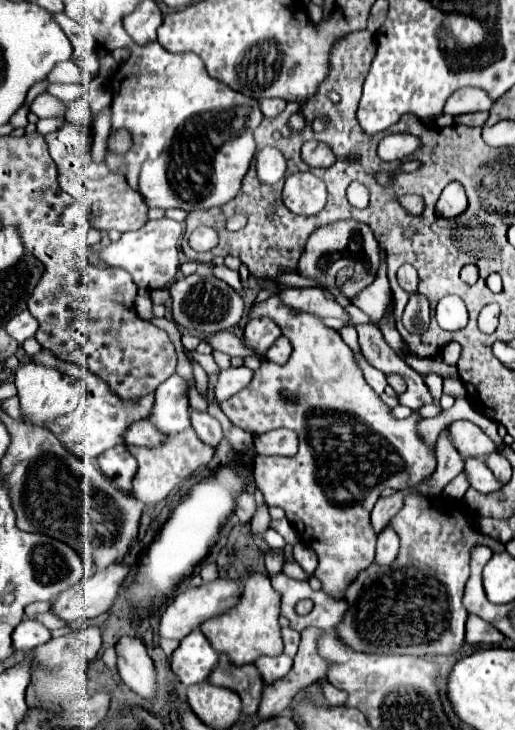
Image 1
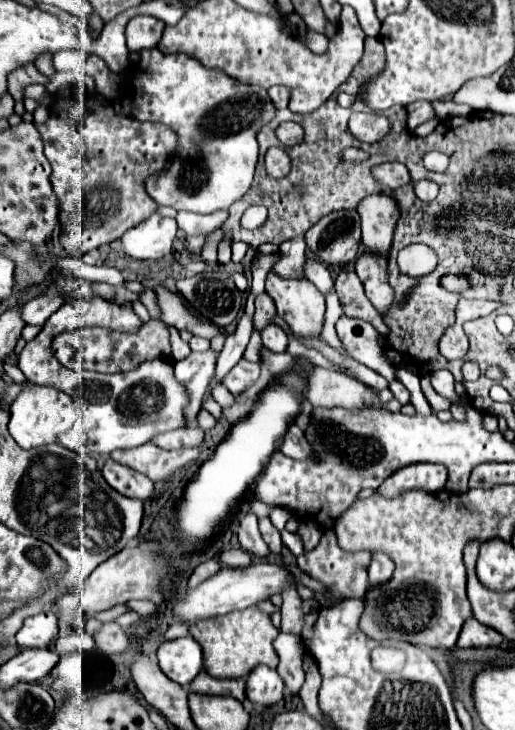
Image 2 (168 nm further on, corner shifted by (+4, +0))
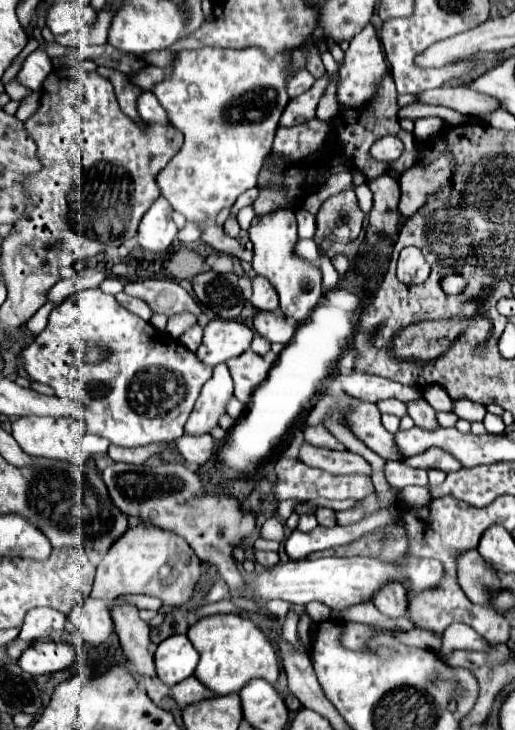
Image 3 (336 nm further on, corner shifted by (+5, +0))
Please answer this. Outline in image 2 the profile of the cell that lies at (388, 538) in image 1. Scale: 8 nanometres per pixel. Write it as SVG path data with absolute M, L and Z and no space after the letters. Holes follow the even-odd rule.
M374 553L368 573L370 573L370 585L384 585L384 583L388 583L392 579L394 563L388 559L388 555Z

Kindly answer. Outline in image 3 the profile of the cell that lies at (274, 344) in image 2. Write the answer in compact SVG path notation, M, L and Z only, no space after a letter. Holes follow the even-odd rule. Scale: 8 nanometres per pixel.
M263 311L253 319L255 333L265 337L269 343L287 345L295 335L295 323L289 321L281 311Z

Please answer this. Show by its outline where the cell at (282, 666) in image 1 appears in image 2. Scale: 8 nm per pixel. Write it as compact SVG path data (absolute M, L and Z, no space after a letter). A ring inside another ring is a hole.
M264 665L252 669L246 679L246 699L254 705L270 707L276 705L284 695L284 683L280 675Z

